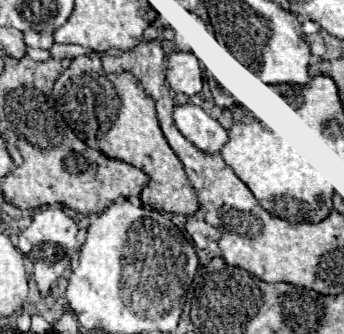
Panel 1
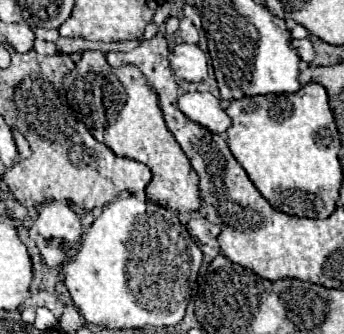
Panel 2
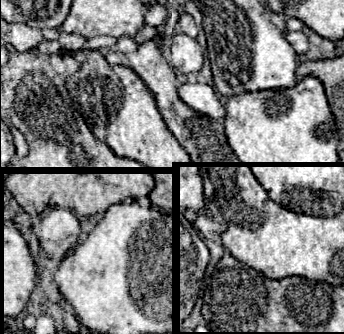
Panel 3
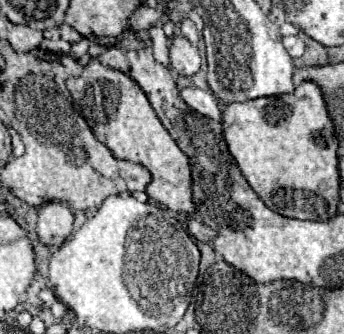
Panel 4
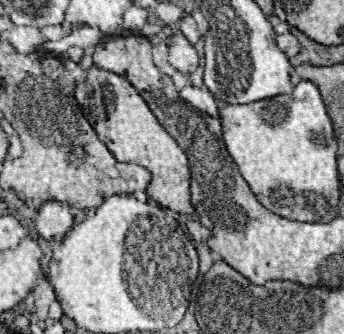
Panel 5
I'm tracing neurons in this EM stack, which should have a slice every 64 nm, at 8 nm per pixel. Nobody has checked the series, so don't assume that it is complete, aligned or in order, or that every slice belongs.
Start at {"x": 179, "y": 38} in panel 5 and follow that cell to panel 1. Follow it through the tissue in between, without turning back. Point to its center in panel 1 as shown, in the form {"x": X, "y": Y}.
{"x": 184, "y": 75}

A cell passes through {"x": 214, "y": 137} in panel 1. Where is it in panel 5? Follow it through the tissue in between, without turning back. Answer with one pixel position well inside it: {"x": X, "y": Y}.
{"x": 203, "y": 100}

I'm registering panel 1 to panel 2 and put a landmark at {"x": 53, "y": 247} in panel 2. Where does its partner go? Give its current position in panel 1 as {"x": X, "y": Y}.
{"x": 47, "y": 253}

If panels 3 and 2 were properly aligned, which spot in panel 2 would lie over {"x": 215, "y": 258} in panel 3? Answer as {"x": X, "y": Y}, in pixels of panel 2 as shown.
{"x": 208, "y": 261}

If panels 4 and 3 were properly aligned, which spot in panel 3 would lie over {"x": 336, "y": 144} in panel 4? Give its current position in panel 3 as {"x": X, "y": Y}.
{"x": 336, "y": 138}

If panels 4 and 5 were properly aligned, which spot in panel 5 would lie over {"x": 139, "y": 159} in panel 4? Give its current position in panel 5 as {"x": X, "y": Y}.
{"x": 139, "y": 159}

